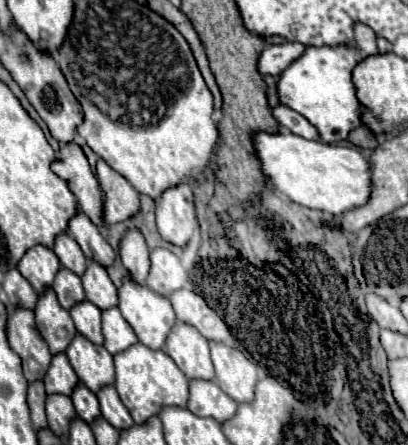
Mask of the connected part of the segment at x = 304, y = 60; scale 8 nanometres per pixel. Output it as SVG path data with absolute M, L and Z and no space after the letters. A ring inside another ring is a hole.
M354 23L356 45L308 45L304 55L300 55L278 81L278 97L284 105L304 115L320 133L324 143L338 143L348 137L348 133L362 125L364 105L356 99L356 87L352 83L352 69L362 57L376 53L376 35L364 23Z

